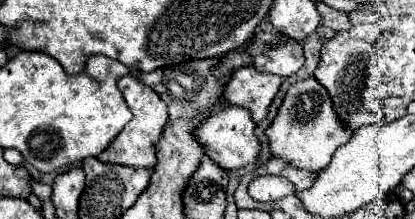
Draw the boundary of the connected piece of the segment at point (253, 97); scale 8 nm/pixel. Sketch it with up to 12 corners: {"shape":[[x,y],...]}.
{"shape":[[252,65],[232,73],[224,97],[260,123],[284,77]]}

